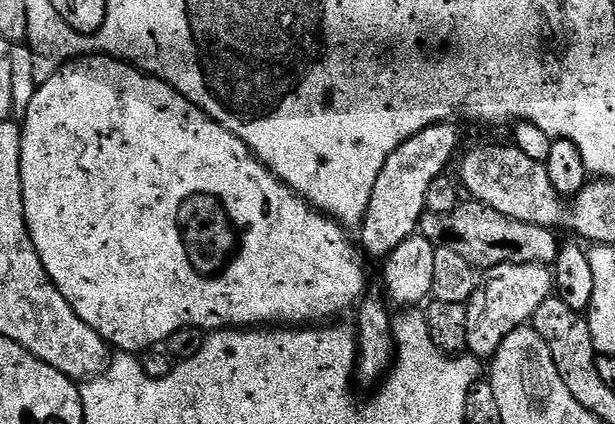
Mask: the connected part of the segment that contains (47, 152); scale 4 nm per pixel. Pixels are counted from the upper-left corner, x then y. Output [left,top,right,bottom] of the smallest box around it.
[20,55,366,355]

